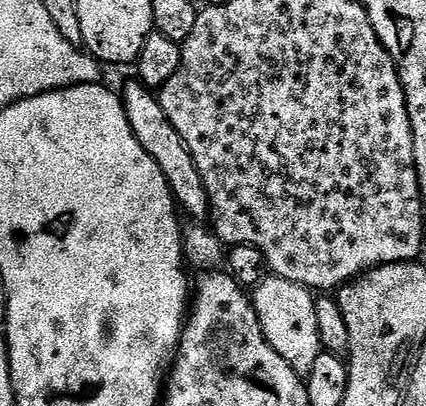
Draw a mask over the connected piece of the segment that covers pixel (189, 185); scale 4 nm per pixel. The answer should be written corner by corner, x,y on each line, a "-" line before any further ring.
140,79
132,80
119,89
119,96
121,105
125,108
127,123
131,123
131,131
135,139
139,139
139,143
155,159
155,163
159,163
159,169
169,181
173,200
177,202
180,210
191,216
191,219
208,218
207,187
203,187
203,177
199,175
195,159
191,159
191,151
187,151
187,143
183,143
179,131
171,127
171,119
167,119
167,111
163,111
160,96
150,86
143,84

